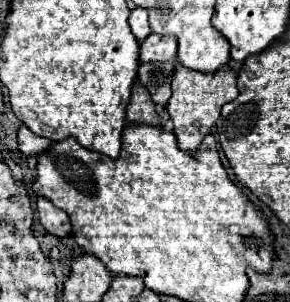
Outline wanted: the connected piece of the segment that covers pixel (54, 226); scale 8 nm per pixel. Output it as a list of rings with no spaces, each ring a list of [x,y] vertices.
[[[37,198],[37,212],[39,212],[39,220],[43,224],[43,228],[57,236],[57,238],[65,238],[71,234],[71,222],[67,218],[65,212],[61,212],[59,208],[55,208],[49,200],[45,198]]]

